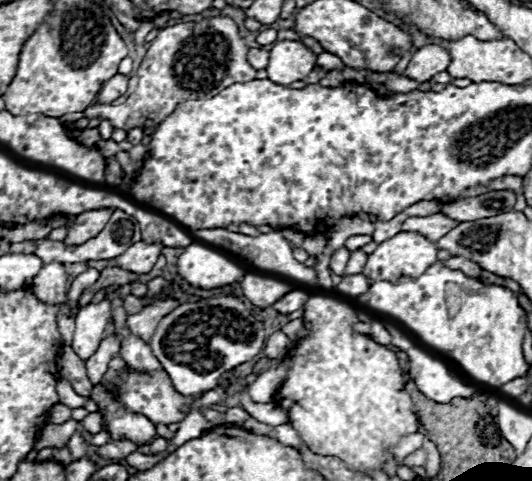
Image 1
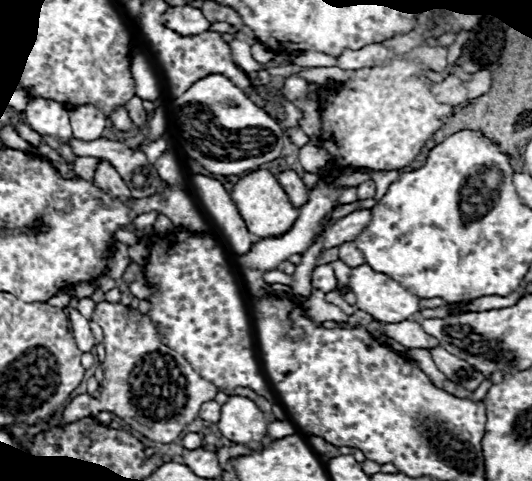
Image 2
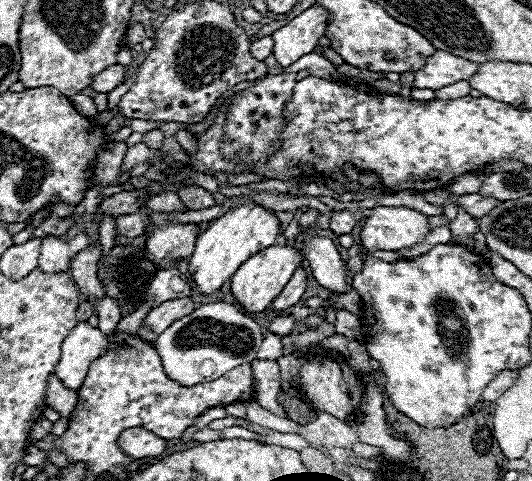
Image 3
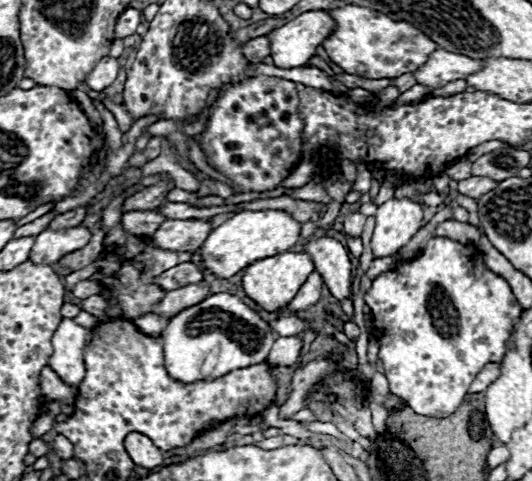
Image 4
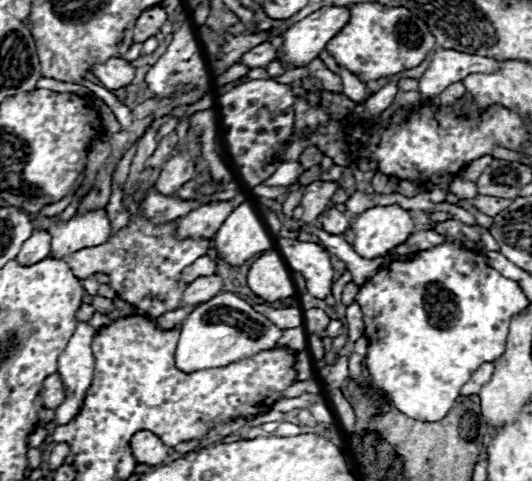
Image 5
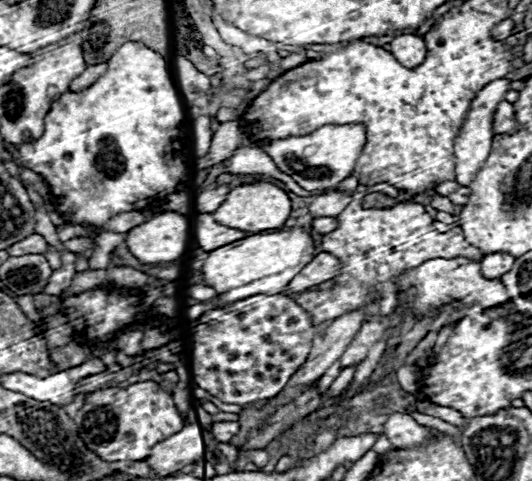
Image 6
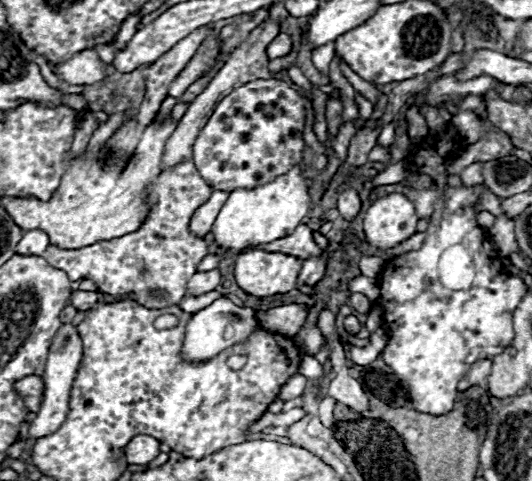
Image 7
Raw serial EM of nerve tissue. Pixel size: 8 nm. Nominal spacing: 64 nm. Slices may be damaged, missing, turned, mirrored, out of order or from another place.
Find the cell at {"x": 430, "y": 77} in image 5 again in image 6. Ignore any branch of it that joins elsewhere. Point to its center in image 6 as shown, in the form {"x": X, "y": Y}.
{"x": 58, "y": 387}

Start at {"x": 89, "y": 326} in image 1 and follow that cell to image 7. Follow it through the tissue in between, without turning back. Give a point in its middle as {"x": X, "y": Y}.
{"x": 66, "y": 351}

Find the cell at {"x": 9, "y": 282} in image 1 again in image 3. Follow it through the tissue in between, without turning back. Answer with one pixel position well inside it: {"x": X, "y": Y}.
{"x": 23, "y": 259}

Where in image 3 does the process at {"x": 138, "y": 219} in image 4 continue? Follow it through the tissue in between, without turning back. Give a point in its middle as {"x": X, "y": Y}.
{"x": 133, "y": 225}

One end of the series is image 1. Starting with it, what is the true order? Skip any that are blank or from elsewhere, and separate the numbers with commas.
1, 2, 3, 4, 5, 6, 7

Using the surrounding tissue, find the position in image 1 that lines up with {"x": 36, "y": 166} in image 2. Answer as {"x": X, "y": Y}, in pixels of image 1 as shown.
{"x": 26, "y": 209}

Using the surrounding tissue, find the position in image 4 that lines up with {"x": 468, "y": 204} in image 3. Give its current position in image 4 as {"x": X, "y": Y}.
{"x": 459, "y": 189}

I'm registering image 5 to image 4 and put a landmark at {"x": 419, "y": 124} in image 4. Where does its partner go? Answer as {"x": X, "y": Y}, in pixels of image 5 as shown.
{"x": 414, "y": 131}

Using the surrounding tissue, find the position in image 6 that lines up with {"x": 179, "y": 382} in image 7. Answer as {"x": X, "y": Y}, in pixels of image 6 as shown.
{"x": 363, "y": 112}

